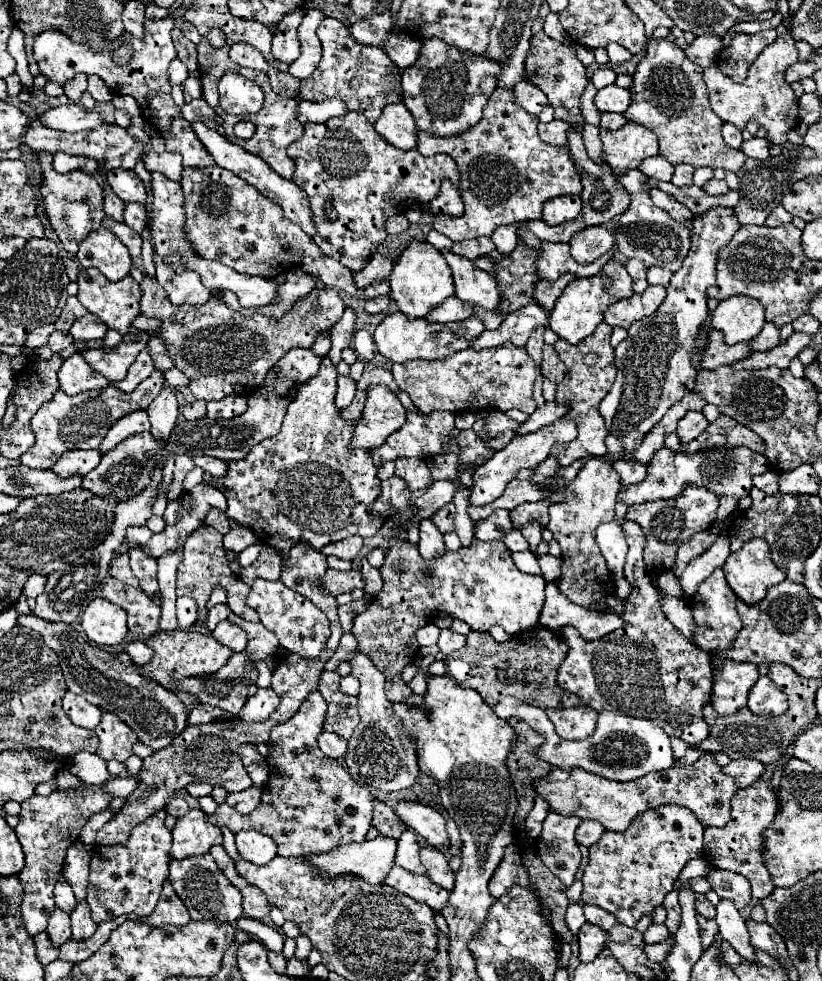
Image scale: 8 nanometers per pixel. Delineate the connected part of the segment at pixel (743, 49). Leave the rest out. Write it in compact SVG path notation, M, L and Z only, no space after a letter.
M775 29L769 31L761 31L755 35L747 35L747 33L737 33L733 37L733 67L729 69L727 61L731 61L731 57L725 57L723 63L723 73L733 77L735 83L741 83L747 77L747 69L749 65L759 57L759 53L773 43L777 37Z

